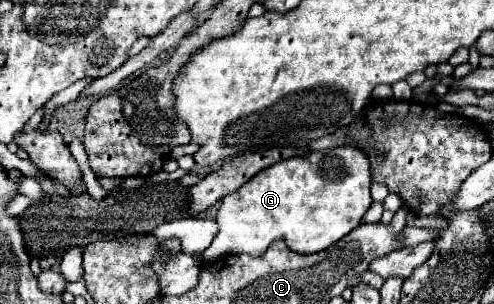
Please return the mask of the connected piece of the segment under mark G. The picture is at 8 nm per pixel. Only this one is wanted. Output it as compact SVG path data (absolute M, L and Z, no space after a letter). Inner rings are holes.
M337 146L327 152L281 160L221 200L219 234L203 252L203 260L213 262L223 254L261 256L273 240L285 240L287 248L297 254L327 250L361 224L361 216L373 202L369 186L369 160L355 146Z

